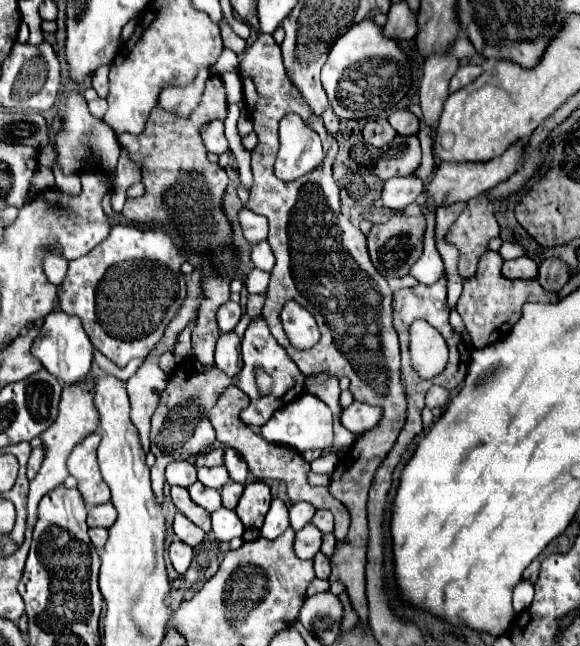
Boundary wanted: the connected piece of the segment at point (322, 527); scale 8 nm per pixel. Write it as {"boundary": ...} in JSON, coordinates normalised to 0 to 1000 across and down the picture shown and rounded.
{"boundary":[[[545,789],[545,796],[538,799],[538,811],[552,820],[552,824],[572,824],[576,820],[576,802],[566,789]]]}

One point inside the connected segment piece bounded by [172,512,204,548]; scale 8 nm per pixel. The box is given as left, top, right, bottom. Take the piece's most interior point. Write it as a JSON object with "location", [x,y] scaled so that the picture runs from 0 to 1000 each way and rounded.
{"location":[322,824]}

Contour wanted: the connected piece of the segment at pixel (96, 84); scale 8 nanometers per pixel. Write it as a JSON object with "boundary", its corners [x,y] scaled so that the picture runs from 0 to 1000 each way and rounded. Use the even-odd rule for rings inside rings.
{"boundary":[[[172,102],[159,115],[159,136],[169,142],[172,152],[186,149],[186,108],[190,108],[190,102]]]}

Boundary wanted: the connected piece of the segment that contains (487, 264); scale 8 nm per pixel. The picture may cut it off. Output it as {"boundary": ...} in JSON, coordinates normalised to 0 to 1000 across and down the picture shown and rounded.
{"boundary":[[[838,390],[828,406],[824,406],[824,418],[821,427],[800,437],[800,449],[797,458],[790,464],[790,486],[797,489],[803,511],[810,514],[814,533],[821,539],[834,539],[848,529],[866,526],[883,505],[897,495],[900,489],[900,474],[907,467],[962,467],[962,455],[959,452],[941,452],[928,433],[872,433],[862,421],[866,412],[866,399],[855,390]]]}

